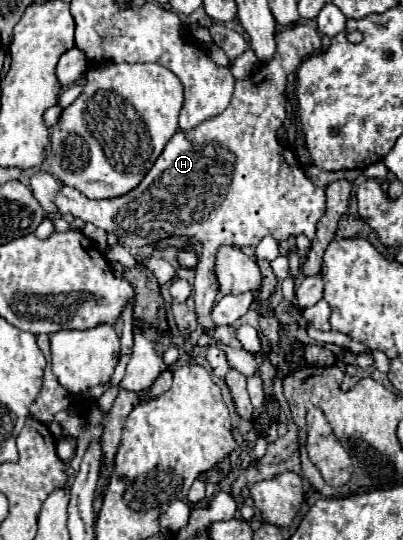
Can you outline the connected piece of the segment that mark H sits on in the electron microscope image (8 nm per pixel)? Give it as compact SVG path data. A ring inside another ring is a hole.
M297 24L285 32L277 34L277 52L273 60L261 62L259 70L245 80L235 82L235 92L219 116L199 124L193 132L175 132L169 144L163 148L161 156L155 160L153 168L145 174L141 184L127 192L125 196L91 200L75 188L63 186L57 196L57 206L63 214L73 214L83 222L91 222L119 238L123 246L141 248L145 244L155 244L169 236L191 236L201 242L201 258L205 256L205 266L199 266L195 276L195 312L199 324L207 334L215 330L211 322L211 308L217 294L215 258L221 246L257 246L265 236L273 236L283 242L291 236L305 234L309 240L315 236L315 224L325 214L325 190L315 186L297 164L293 152L283 152L277 142L277 128L285 120L285 84L287 74L295 72L305 58L321 50L321 36L309 24Z

